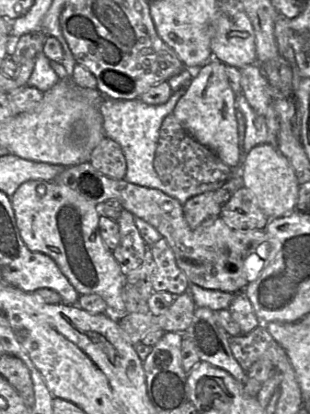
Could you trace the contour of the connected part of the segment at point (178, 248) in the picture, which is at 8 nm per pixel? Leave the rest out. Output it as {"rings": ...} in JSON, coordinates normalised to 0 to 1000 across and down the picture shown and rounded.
{"rings":[[[287,391],[213,403],[168,440],[229,454],[258,476],[303,498],[335,490],[348,481],[381,483],[397,505],[413,507],[432,522],[448,524],[490,543],[513,560],[519,572],[539,580],[565,616],[568,638],[597,659],[606,679],[661,698],[706,700],[748,710],[784,703],[800,684],[787,647],[790,628],[810,614],[832,616],[832,597],[861,582],[861,568],[852,556],[748,553],[710,522],[674,546],[645,546],[619,553],[610,548],[594,524],[590,493],[571,481],[548,476],[500,454],[474,454],[429,444],[410,440],[403,432],[374,435],[355,430],[310,411]]]}

